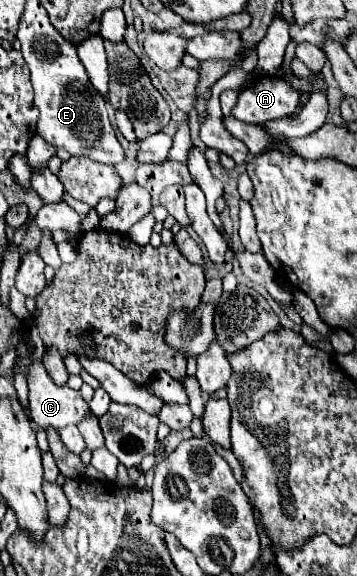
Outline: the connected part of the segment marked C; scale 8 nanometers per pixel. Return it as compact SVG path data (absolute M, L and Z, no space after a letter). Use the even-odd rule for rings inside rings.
M33 362L27 370L27 384L29 384L29 418L43 430L47 428L63 428L69 424L81 422L87 414L91 414L89 404L81 398L79 390L71 390L69 386L57 386L51 382L51 376L47 374L43 362Z

